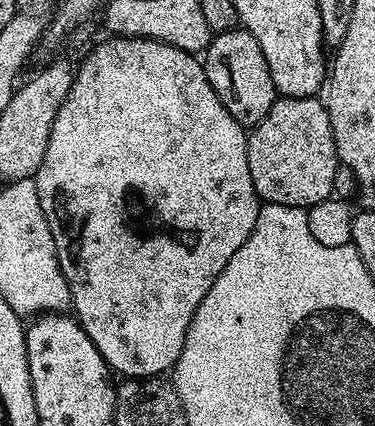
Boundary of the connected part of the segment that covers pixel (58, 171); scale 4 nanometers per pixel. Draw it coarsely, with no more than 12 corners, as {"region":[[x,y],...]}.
{"region":[[106,37],[36,182],[111,372],[165,376],[260,200],[205,66]]}

